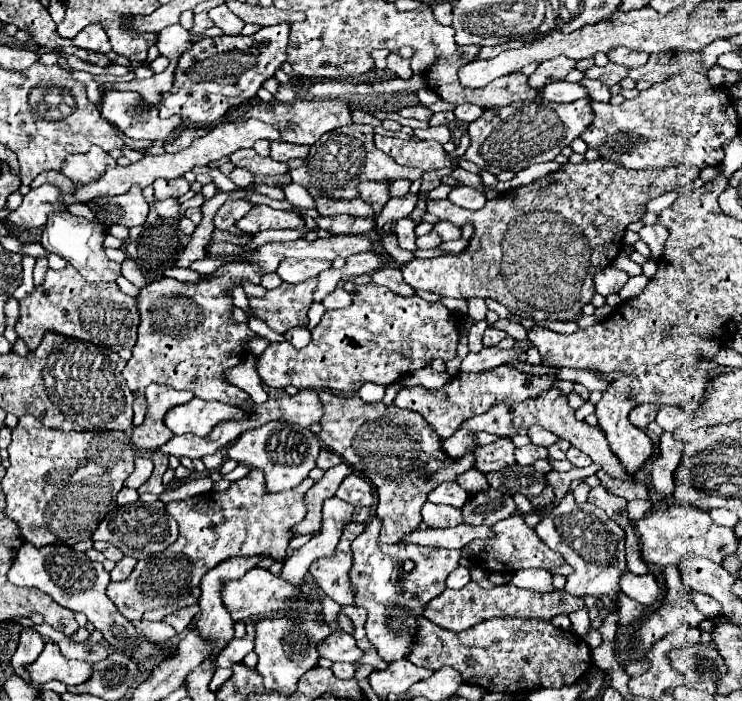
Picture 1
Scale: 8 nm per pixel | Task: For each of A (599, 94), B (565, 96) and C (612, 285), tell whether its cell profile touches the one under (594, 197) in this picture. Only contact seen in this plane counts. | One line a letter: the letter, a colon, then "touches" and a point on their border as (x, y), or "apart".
A: apart
B: apart
C: touches (598, 272)

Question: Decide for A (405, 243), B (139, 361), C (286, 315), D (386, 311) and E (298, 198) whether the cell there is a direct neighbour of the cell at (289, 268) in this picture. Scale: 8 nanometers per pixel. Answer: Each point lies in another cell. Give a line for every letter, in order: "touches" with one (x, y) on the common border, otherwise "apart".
A: apart
B: touches (302, 258)
C: touches (300, 282)
D: apart
E: apart

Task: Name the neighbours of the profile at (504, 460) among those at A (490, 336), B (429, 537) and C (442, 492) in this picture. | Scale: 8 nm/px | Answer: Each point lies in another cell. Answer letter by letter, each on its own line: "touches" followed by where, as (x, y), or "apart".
A: apart
B: apart
C: apart

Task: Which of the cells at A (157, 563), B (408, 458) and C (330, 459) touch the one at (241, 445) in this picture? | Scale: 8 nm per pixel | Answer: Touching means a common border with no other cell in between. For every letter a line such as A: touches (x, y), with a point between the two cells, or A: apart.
A: touches (280, 490)
B: touches (318, 440)
C: touches (317, 456)

